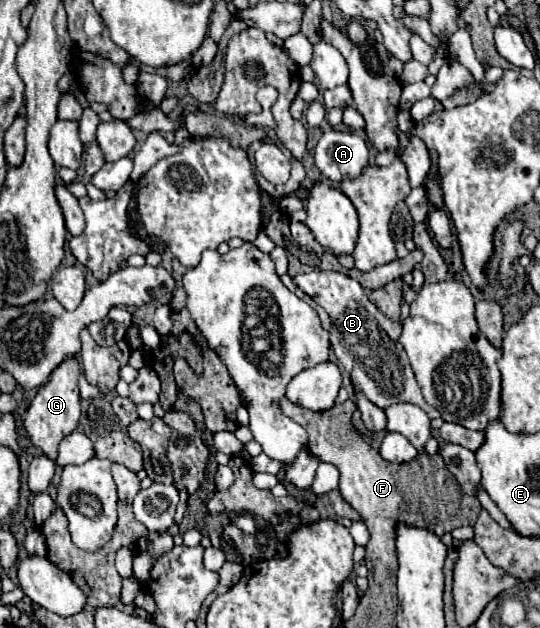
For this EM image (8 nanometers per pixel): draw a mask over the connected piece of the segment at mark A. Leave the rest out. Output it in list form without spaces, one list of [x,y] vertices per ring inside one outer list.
[[[326,130],[316,144],[316,166],[332,182],[352,180],[368,166],[366,140],[356,132]]]

